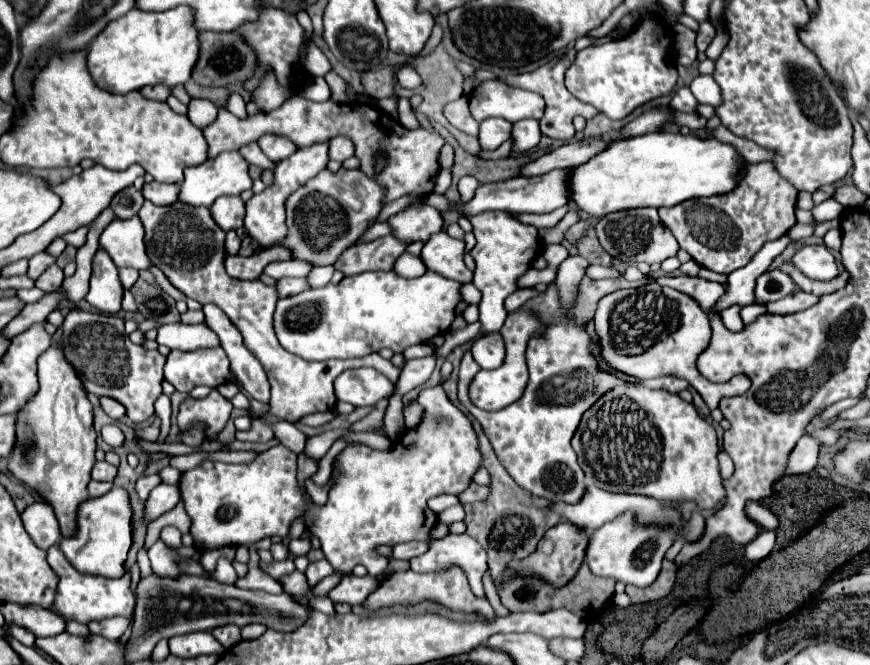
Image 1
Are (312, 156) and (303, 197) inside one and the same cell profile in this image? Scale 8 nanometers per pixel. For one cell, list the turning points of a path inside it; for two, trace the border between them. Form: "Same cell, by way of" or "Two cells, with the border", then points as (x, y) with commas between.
Two cells, with the border (288, 234), (285, 203), (298, 188), (304, 186), (308, 180), (317, 176), (322, 170), (327, 169)

